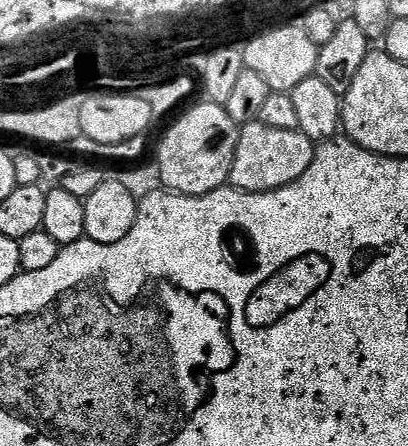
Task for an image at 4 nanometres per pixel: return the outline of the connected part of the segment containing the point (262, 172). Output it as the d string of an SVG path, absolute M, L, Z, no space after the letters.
M262 122L245 123L240 127L238 149L234 153L231 186L239 191L273 191L282 189L302 177L314 161L317 144L301 131L273 129Z

